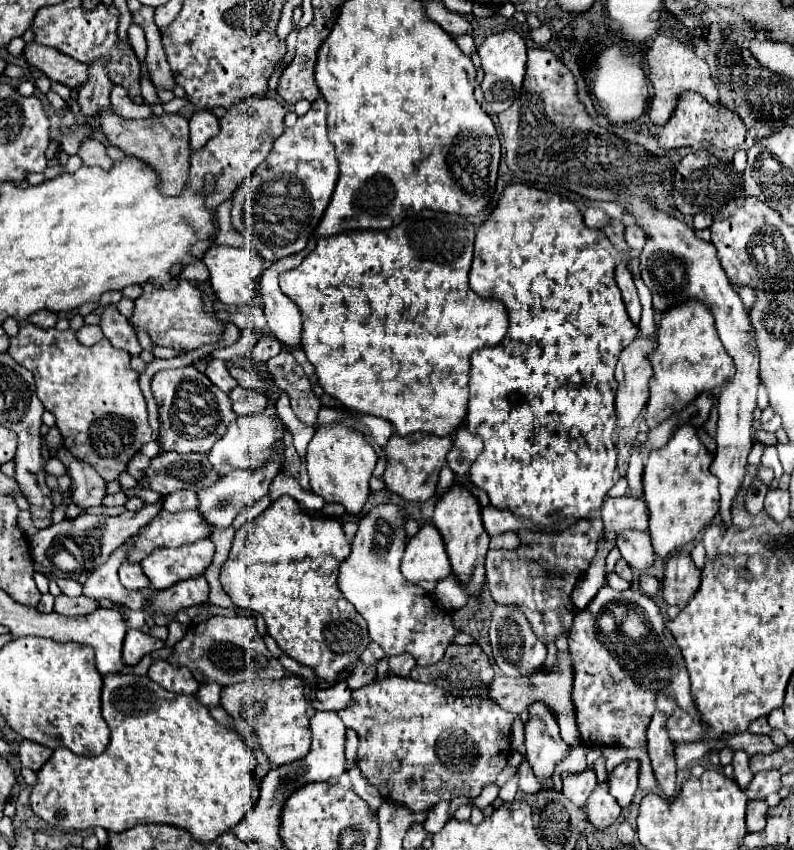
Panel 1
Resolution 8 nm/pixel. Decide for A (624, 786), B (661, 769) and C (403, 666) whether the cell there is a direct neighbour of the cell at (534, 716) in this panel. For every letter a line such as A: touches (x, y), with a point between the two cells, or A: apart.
A: apart
B: apart
C: apart

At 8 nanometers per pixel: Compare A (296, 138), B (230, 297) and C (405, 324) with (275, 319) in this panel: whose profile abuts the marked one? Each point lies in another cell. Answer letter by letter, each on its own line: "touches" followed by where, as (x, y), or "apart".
A: touches (294, 253)
B: touches (258, 282)
C: touches (289, 297)

